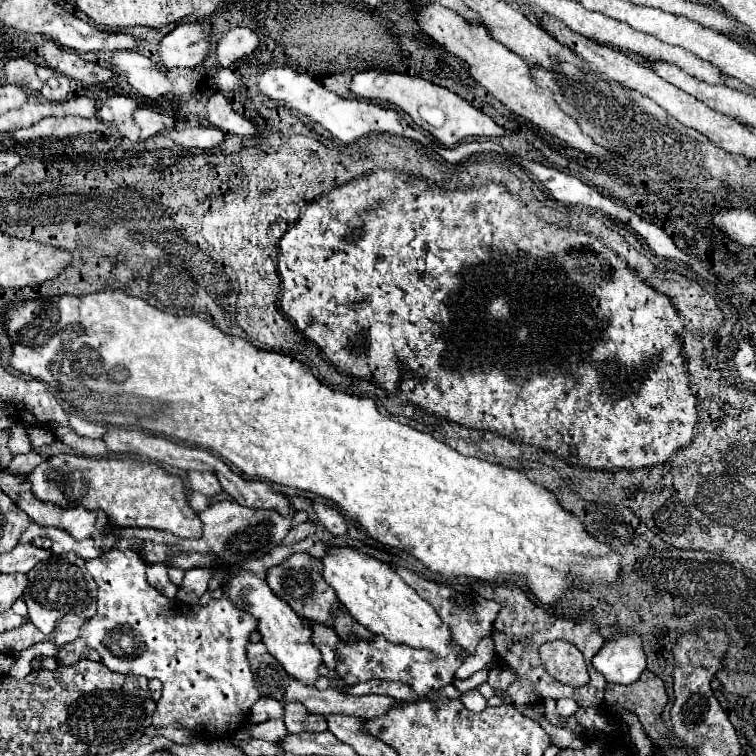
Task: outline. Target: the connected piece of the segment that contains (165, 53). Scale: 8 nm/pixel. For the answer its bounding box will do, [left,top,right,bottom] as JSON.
[158,23,208,69]

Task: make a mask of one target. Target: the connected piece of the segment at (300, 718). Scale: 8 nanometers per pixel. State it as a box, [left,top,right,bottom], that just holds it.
[284,703,326,733]

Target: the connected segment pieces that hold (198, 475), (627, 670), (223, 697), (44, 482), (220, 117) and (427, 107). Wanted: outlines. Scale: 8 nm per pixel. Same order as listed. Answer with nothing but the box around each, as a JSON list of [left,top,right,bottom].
[[188,471,222,495],[592,635,646,685],[80,551,260,739],[26,455,202,537],[206,93,258,135],[350,71,506,147]]

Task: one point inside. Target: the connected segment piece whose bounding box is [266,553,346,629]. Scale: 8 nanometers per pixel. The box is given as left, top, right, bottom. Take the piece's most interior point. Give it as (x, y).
(298, 580)

